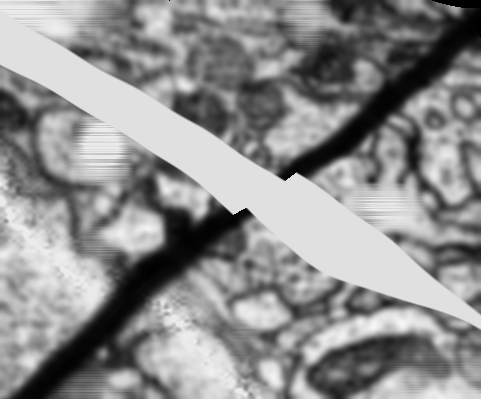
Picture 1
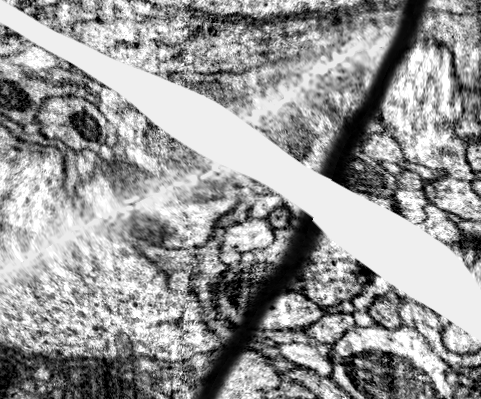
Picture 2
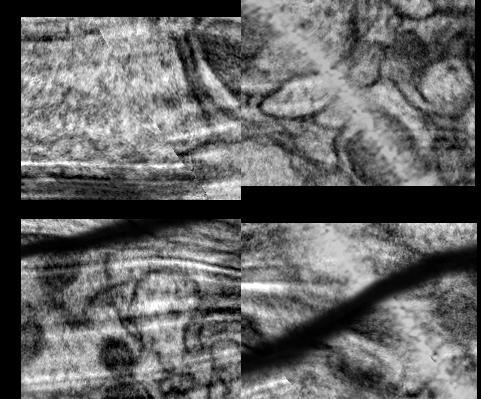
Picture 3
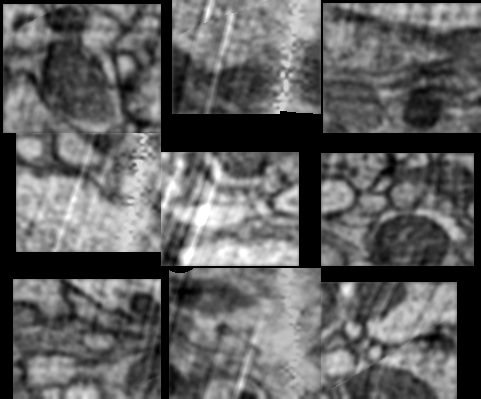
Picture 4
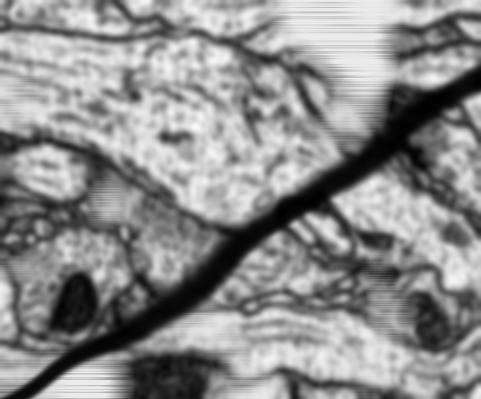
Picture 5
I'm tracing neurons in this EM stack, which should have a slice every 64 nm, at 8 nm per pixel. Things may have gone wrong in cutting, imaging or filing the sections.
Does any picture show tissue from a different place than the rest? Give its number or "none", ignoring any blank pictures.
5

